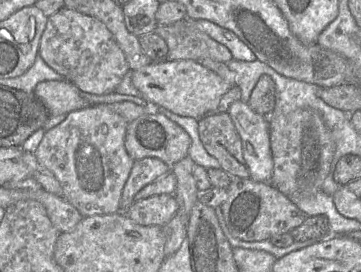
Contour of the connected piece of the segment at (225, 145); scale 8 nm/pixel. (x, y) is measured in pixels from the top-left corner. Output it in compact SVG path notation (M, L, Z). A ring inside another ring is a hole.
M212 113L198 119L198 134L205 150L216 158L230 176L249 178L242 141L230 115Z

